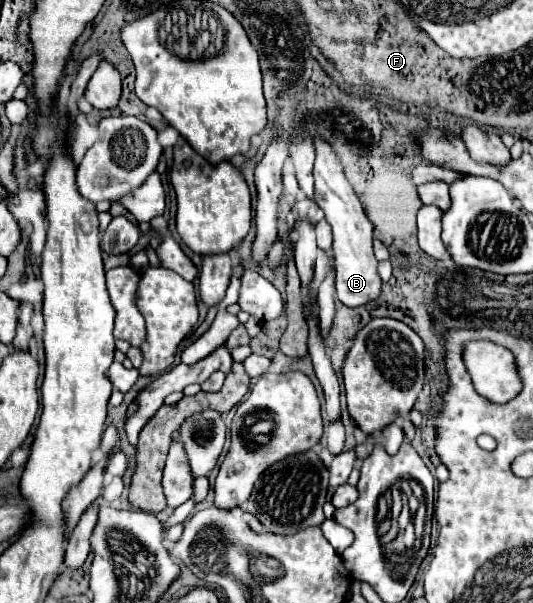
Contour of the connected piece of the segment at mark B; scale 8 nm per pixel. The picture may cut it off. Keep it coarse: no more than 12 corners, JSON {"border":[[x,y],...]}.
{"border":[[326,140],[316,144],[316,204],[334,232],[336,296],[382,294],[372,224]]}

